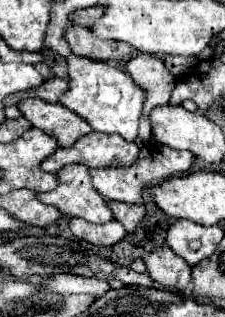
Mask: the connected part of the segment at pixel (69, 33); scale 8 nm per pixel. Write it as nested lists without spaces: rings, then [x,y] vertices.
[[[72,25],[64,31],[64,39],[68,41],[74,55],[96,59],[96,61],[118,61],[128,63],[138,51],[122,41],[106,41],[98,39],[88,27]]]

